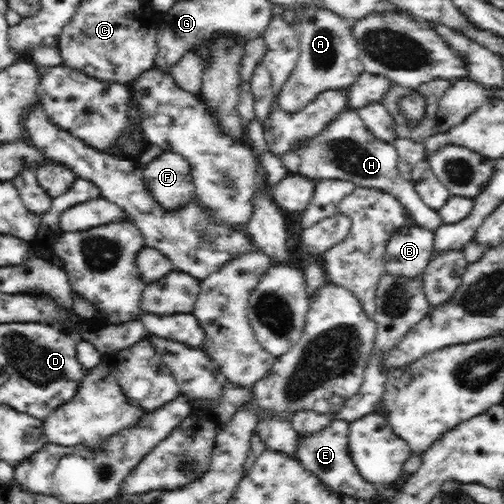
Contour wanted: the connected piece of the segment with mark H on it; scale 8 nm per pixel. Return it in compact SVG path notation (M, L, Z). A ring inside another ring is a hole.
M348 108L324 136L316 135L312 146L301 147L300 152L288 152L288 156L279 156L289 174L302 174L315 181L321 179L353 181L356 187L380 189L394 196L400 202L414 224L431 231L443 224L440 213L424 205L424 200L416 192L410 179L397 169L398 153L391 143L373 135L355 109Z

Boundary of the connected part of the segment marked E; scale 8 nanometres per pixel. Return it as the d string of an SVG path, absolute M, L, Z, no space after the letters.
M333 418L320 433L302 434L298 437L298 448L296 458L309 472L320 478L328 490L345 496L356 496L362 500L374 498L378 492L374 484L364 480L360 476L354 461L351 459L348 447L348 436L351 424L347 421L340 421L340 418Z

